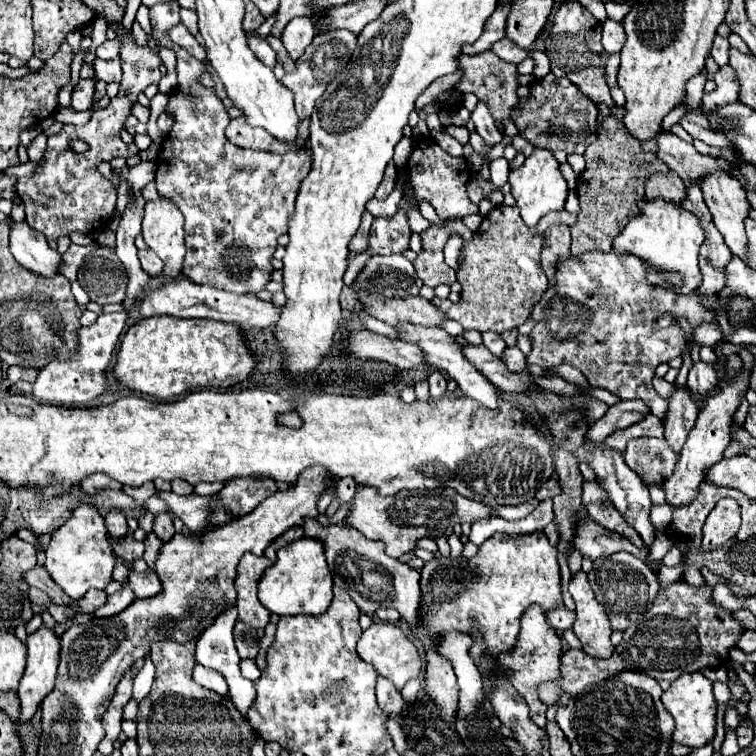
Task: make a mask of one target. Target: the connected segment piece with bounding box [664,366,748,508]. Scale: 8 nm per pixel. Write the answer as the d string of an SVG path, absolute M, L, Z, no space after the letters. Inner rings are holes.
M716 366L718 368L718 376L720 376L720 394L714 398L708 398L706 406L698 412L698 420L692 428L692 432L688 434L688 440L682 448L680 460L676 464L674 474L664 482L664 492L666 492L666 502L672 504L674 508L690 504L696 498L698 486L704 480L704 472L716 464L718 460L722 460L722 454L726 450L726 446L730 444L730 424L732 424L732 416L740 406L740 398L746 394L748 388L748 374L744 370L738 372L738 376L734 378L734 382L726 382L724 380L724 366Z

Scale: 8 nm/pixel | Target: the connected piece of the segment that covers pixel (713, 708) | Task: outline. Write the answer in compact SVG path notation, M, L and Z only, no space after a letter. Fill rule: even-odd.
M684 674L678 680L670 684L670 688L662 694L662 704L664 708L672 714L676 722L676 730L672 734L674 742L680 742L684 746L706 746L712 742L714 732L716 732L716 716L718 716L718 704L712 694L712 682L700 674Z

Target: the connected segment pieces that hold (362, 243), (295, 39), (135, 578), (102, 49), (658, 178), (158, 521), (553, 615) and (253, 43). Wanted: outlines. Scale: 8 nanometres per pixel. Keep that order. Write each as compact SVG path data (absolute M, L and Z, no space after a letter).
M364 212L360 228L358 228L358 232L354 234L354 238L350 240L350 254L352 254L352 256L362 254L362 252L368 248L368 238L370 238L370 226L372 226L372 220L374 220L374 216L372 216L370 212Z
M292 18L288 22L288 26L284 28L282 42L284 42L290 58L298 60L314 36L316 36L316 28L310 18Z
M142 558L132 562L128 586L134 590L136 598L148 598L148 596L154 596L160 592L160 580L158 580L156 572L150 570Z
M106 40L102 46L98 46L98 50L96 50L96 56L98 58L102 58L102 60L112 60L112 58L116 58L118 56L118 52L120 52L120 40Z
M668 170L666 174L656 172L646 178L646 198L650 200L656 196L662 196L666 200L680 204L680 196L684 196L684 182L672 170Z
M160 512L154 516L154 532L166 542L174 536L174 526L172 526L172 516L166 512Z
M560 604L558 608L554 608L554 610L548 612L548 620L558 630L558 634L562 634L566 628L570 628L574 624L576 612L574 610L568 610L564 604Z
M248 38L248 44L250 44L250 50L256 54L256 58L262 60L268 68L274 70L274 66L276 66L276 54L268 46L268 42L262 40L262 38Z

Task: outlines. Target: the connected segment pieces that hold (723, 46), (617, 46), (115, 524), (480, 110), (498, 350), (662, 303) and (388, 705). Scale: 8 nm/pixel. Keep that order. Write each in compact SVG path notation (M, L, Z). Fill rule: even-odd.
M716 36L710 54L712 54L712 58L716 60L718 66L724 66L724 64L726 64L726 60L728 60L728 52L730 52L730 42L728 42L728 38Z
M606 20L602 24L602 46L608 54L618 54L624 46L624 28L620 22L614 22L614 20Z
M110 508L108 514L104 516L106 520L106 528L108 528L108 534L112 538L120 538L120 536L126 536L128 532L128 526L126 526L126 516L122 514L120 508Z
M478 102L476 110L472 112L470 118L474 120L476 132L482 136L482 140L484 140L484 144L486 144L488 148L494 148L496 144L502 142L502 132L498 130L498 126L496 126L496 122L494 122L490 110L486 108L486 104Z
M484 332L484 334L482 334L482 344L484 344L494 356L500 356L500 354L504 352L504 348L506 348L504 340L502 340L500 334L496 334L496 332Z
M592 250L580 256L560 258L556 262L554 284L548 286L542 300L532 308L536 326L530 332L532 352L528 362L550 368L572 364L592 386L600 386L620 396L622 400L644 400L650 412L664 418L668 402L652 388L654 370L660 362L668 362L684 352L686 338L682 336L680 320L686 318L692 328L718 322L716 310L702 304L698 290L688 296L678 296L674 288L682 286L684 276L664 272L662 278L670 288L650 284L648 266L632 254L616 254L614 250ZM662 314L672 314L676 324L654 330L654 322Z
M378 678L376 684L376 696L378 696L378 704L386 714L400 714L404 708L404 698L402 694L396 690L396 686L386 680L386 678Z

